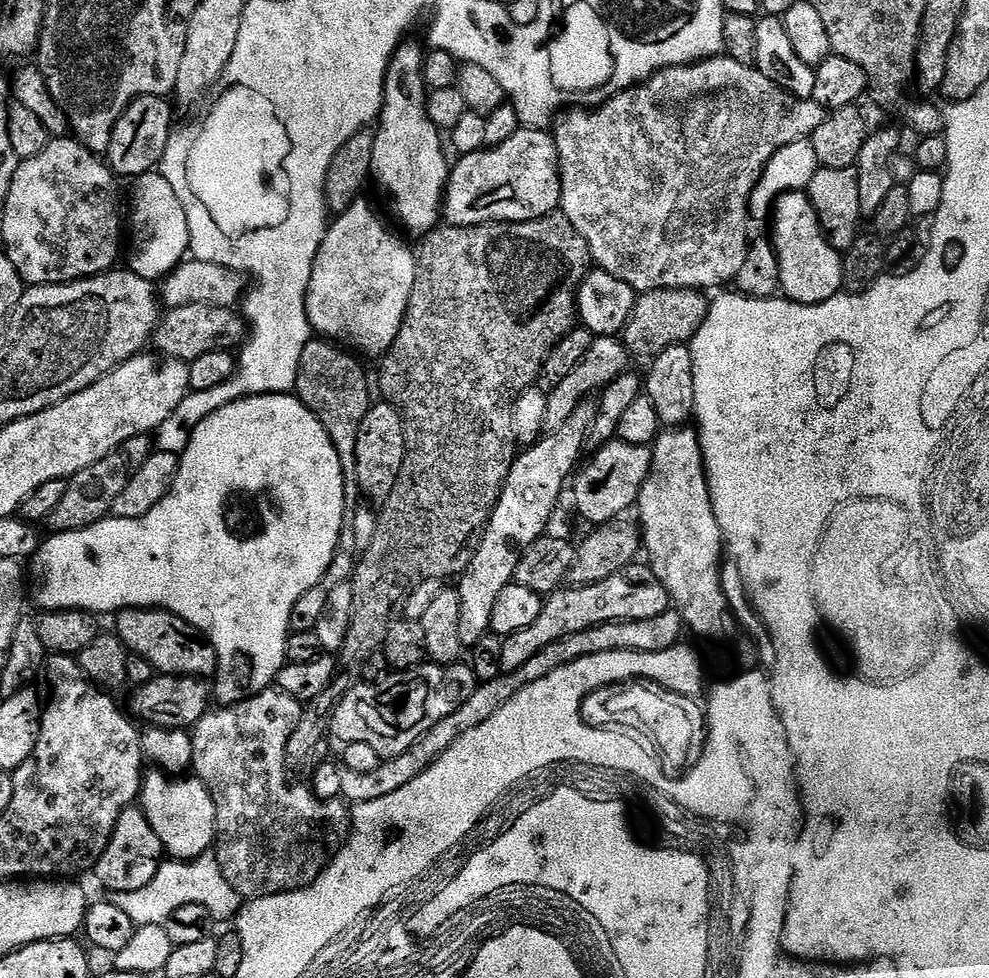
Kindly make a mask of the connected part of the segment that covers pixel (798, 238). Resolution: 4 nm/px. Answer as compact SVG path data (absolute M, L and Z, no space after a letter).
M807 191L781 192L776 197L770 213L771 224L770 243L778 254L780 292L796 304L821 304L830 298L841 295L844 287L844 261L841 253L837 252L834 246L830 246L830 242L824 236L824 231L820 229L818 216L814 206L808 201Z

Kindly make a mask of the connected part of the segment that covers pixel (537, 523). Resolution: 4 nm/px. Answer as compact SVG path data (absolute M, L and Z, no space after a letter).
M595 399L582 400L574 414L566 418L563 426L558 426L556 432L541 435L535 444L527 445L512 463L512 469L494 506L492 517L484 527L484 537L480 540L470 566L458 580L462 602L458 634L462 634L464 645L476 644L478 638L482 638L490 631L494 602L497 601L498 594L515 581L518 562L524 551L539 536L549 531L548 523L552 520L552 511L555 510L560 495L566 492L570 477L577 471L585 455L584 443L590 426L594 426L596 406Z

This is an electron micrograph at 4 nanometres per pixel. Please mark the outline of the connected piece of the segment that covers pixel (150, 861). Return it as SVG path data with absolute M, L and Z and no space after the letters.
M132 805L119 816L111 840L94 866L94 873L99 882L110 890L109 893L134 893L145 889L153 881L164 853L161 839L150 826L143 809Z

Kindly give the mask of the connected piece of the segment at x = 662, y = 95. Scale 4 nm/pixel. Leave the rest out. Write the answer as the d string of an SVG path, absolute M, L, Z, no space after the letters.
M710 56L706 60L698 60L695 64L683 64L673 68L661 68L649 80L642 81L632 88L617 91L599 106L576 106L565 111L555 121L554 139L558 158L560 159L560 207L559 211L582 234L588 244L593 261L599 271L614 274L622 282L629 284L637 294L653 292L663 288L694 288L709 290L731 285L736 279L738 270L742 270L742 262L746 262L746 254L750 243L748 236L748 200L757 184L764 179L766 169L773 158L784 148L790 148L807 141L822 126L826 110L815 100L799 100L786 90L779 88L766 74L762 74L752 64L734 62L734 58Z

